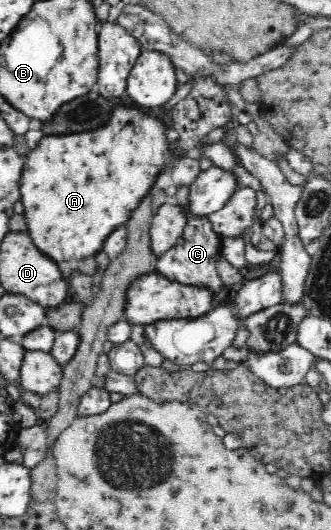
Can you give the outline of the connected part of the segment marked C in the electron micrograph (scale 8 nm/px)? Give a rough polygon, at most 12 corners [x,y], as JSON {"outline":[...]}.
{"outline":[[208,216],[185,225],[154,267],[166,278],[228,289],[218,270],[225,238]]}

